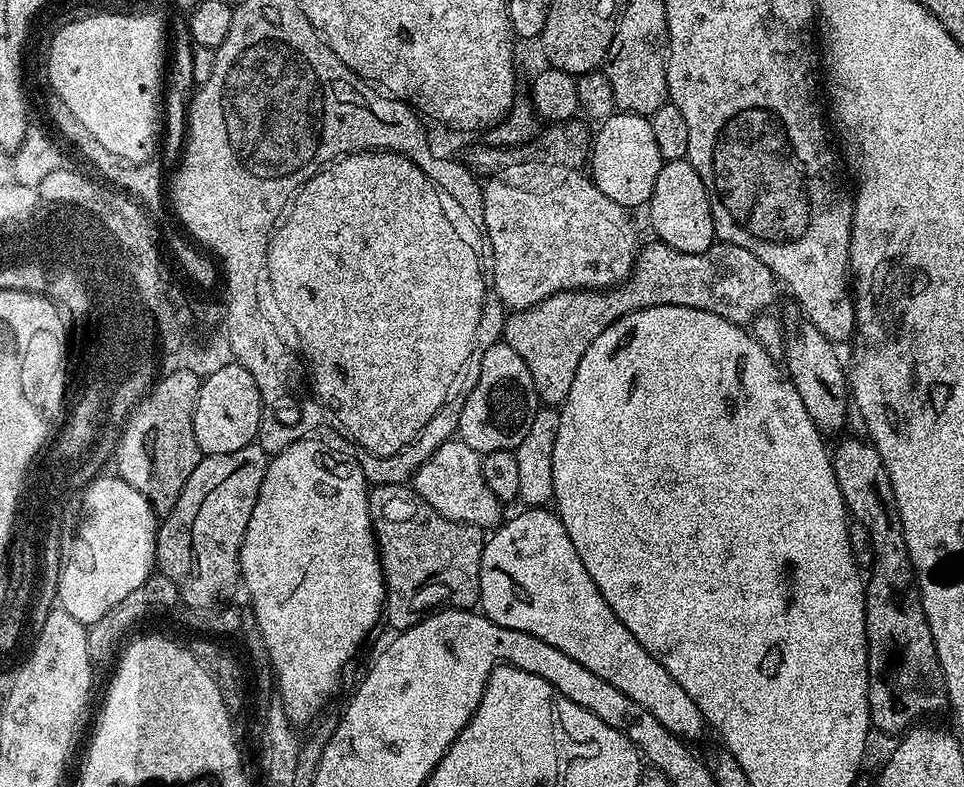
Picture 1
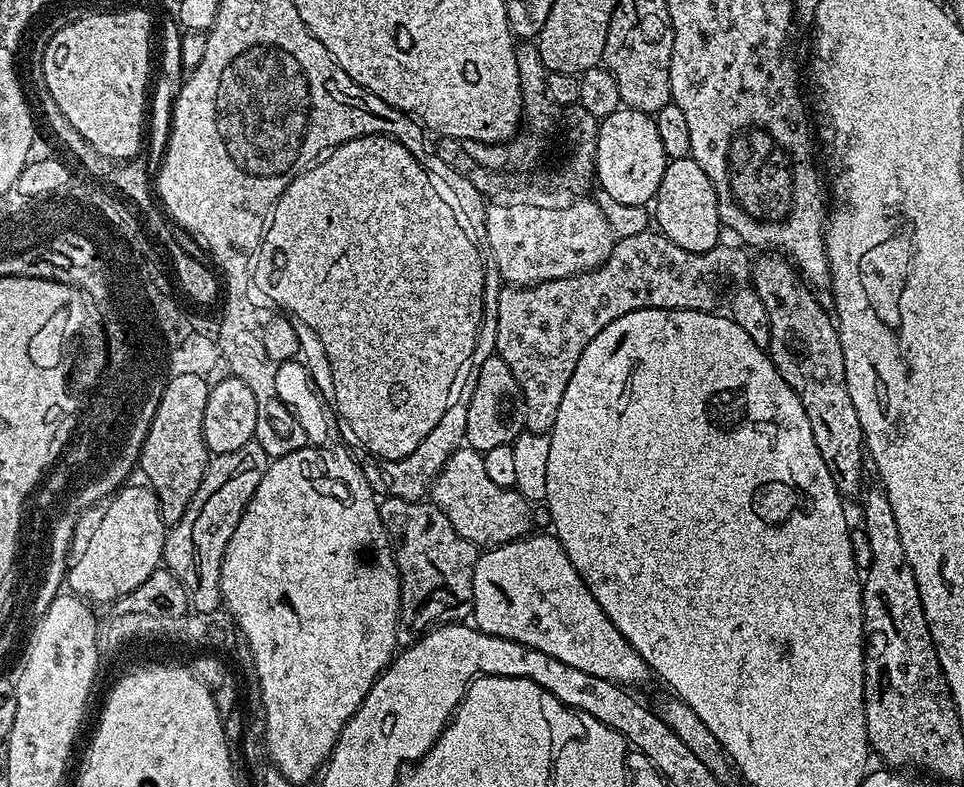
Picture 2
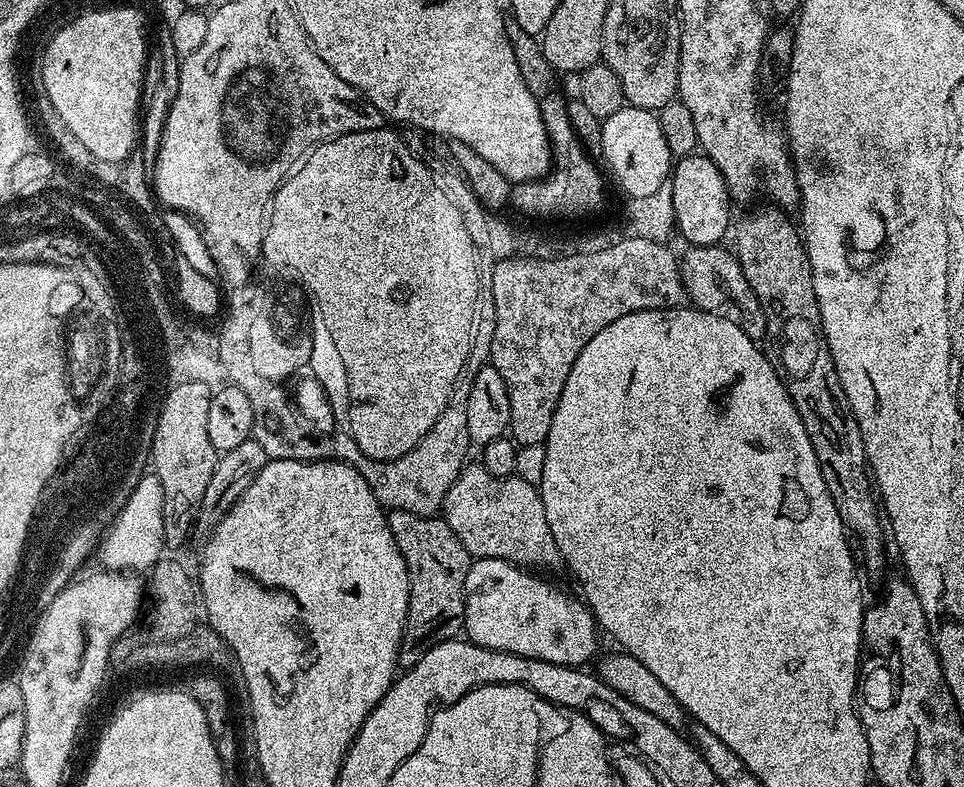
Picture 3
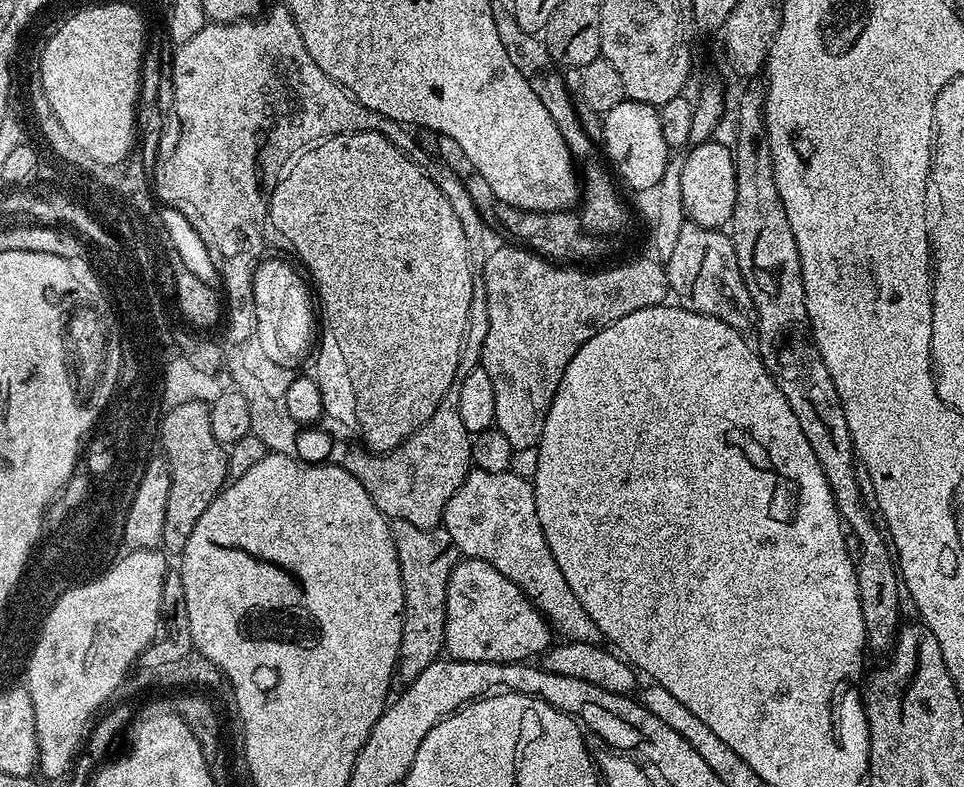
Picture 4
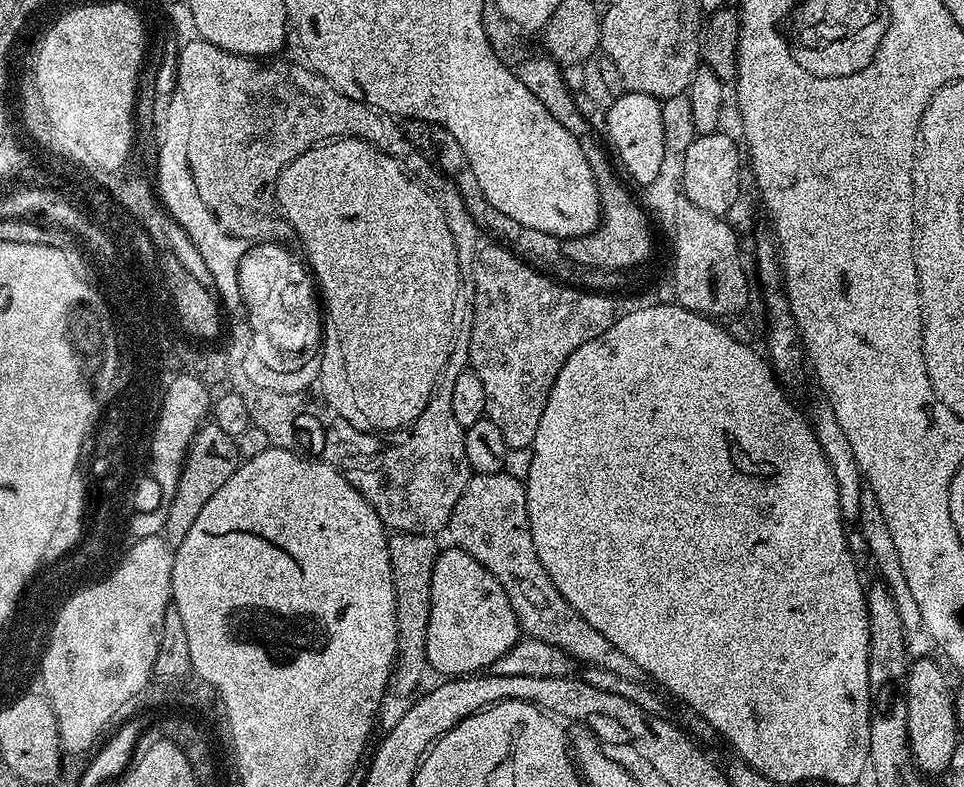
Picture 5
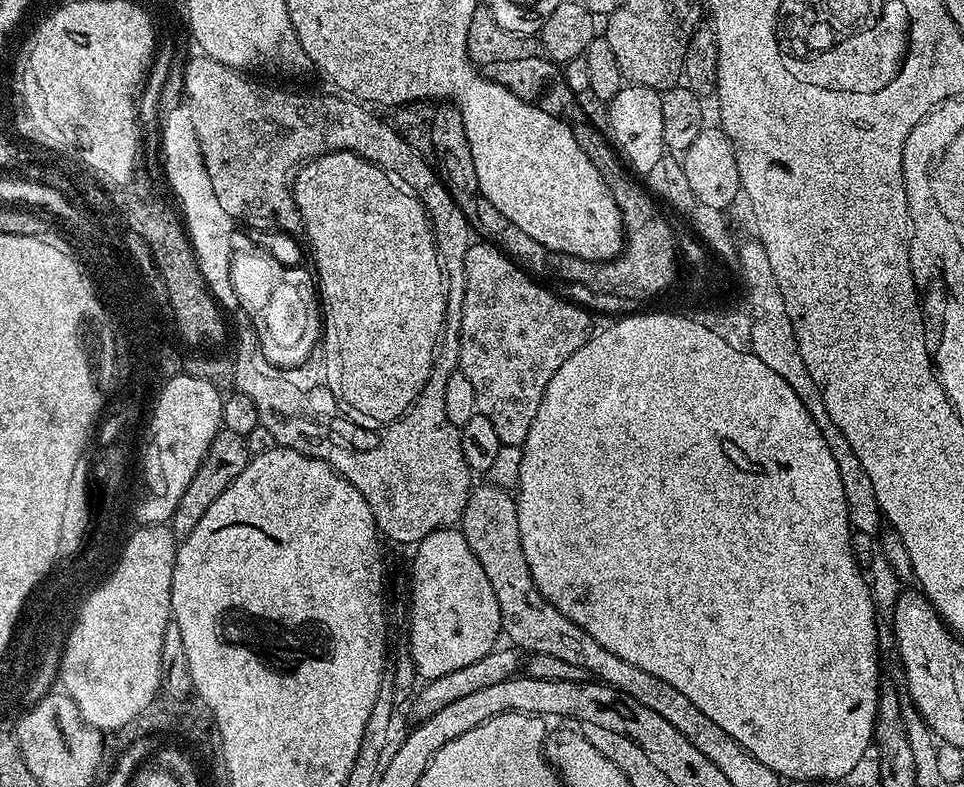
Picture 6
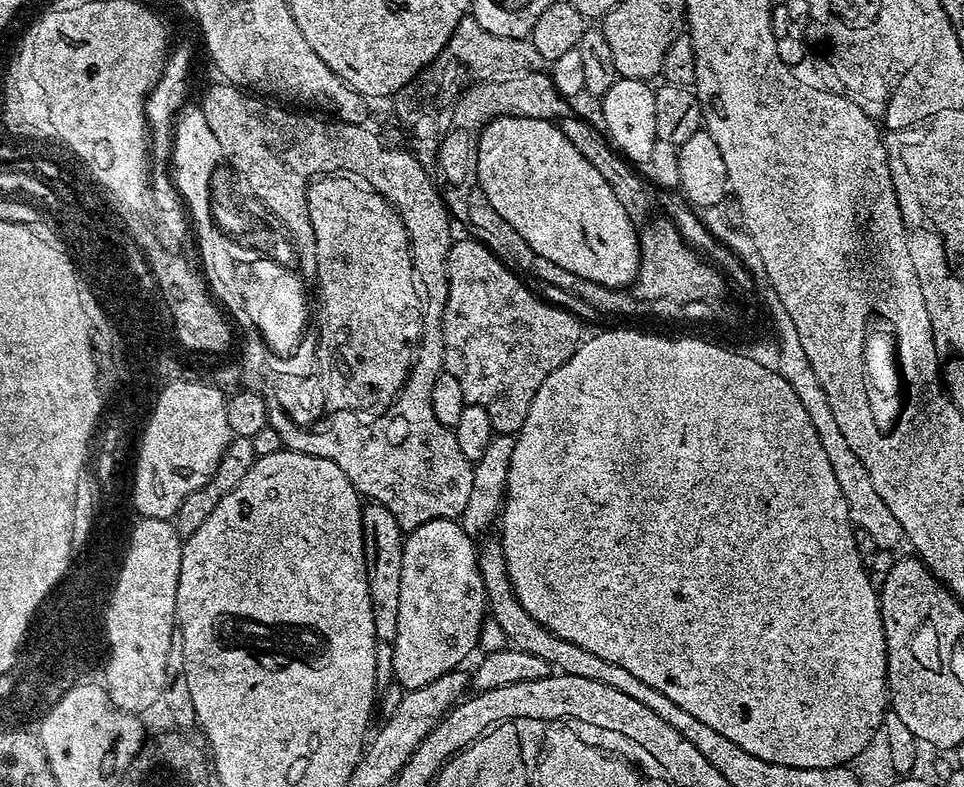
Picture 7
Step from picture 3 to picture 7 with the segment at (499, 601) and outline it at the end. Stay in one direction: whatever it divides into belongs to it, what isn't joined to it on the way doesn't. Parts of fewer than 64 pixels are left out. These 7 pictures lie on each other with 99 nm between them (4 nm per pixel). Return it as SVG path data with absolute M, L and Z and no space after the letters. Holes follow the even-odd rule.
M459 519L426 522L405 535L402 587L398 593L398 636L394 638L394 680L401 684L401 689L426 686L426 682L438 678L442 672L457 671L463 665L460 663L475 650L488 612L477 551L477 541L466 534Z

